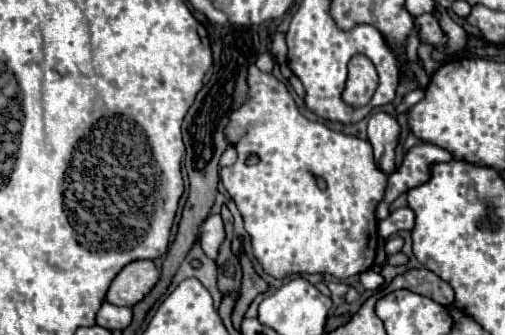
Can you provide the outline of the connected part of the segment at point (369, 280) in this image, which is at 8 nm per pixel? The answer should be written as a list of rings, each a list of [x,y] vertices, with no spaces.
[[[364,272],[364,274],[360,274],[360,282],[366,290],[376,290],[378,286],[384,284],[384,276],[376,274],[376,272]]]

